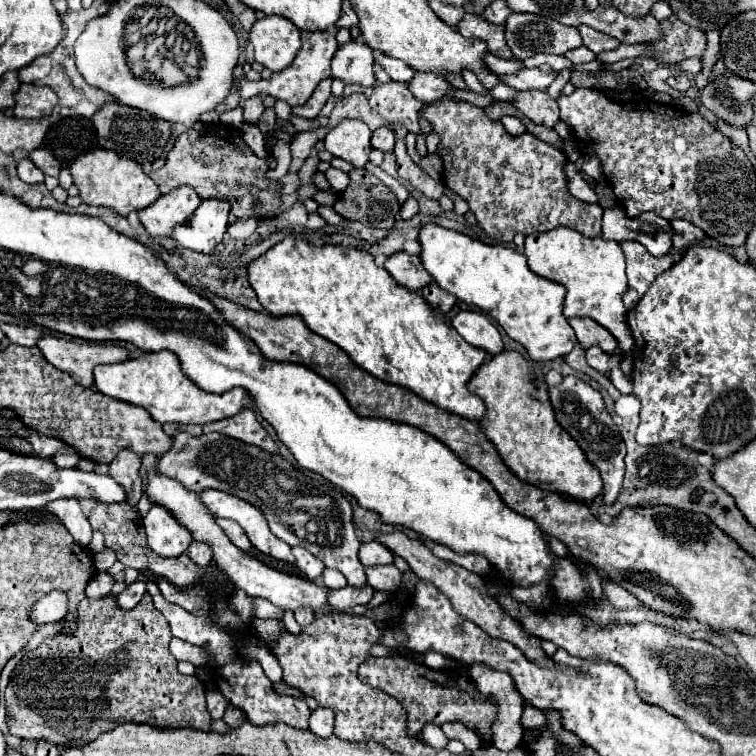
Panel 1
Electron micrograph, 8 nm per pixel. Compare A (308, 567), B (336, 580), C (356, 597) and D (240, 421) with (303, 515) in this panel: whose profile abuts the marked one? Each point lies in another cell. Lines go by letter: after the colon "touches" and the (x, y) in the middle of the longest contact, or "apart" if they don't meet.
A: touches (311, 553)
B: touches (339, 571)
C: touches (356, 585)
D: touches (241, 441)

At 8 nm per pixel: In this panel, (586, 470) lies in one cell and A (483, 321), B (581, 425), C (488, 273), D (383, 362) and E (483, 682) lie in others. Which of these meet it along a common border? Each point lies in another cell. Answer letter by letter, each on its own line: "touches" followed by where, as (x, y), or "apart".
A: touches (496, 353)
B: touches (575, 441)
C: touches (533, 361)
D: touches (473, 392)
E: apart

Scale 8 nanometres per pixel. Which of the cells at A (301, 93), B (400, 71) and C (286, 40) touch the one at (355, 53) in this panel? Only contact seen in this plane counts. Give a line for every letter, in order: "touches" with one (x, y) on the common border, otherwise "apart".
A: touches (331, 60)
B: touches (373, 59)
C: apart

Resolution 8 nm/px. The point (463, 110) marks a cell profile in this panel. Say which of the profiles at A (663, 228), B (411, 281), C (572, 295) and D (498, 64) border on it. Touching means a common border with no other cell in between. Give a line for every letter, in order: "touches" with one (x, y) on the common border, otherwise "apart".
A: touches (600, 222)
B: apart
C: touches (569, 229)
D: apart

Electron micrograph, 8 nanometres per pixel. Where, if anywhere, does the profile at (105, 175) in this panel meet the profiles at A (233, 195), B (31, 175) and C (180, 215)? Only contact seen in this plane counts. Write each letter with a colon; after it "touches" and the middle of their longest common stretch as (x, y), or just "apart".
A: touches (155, 183)
B: apart
C: touches (149, 204)

